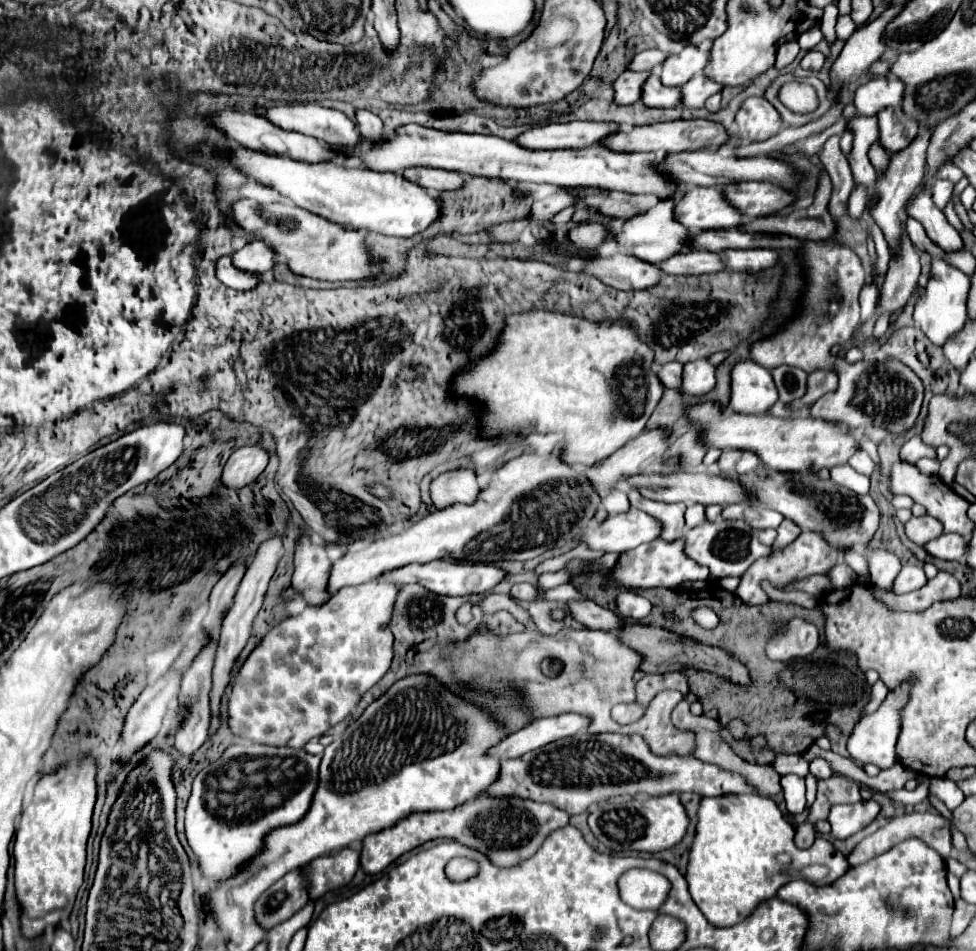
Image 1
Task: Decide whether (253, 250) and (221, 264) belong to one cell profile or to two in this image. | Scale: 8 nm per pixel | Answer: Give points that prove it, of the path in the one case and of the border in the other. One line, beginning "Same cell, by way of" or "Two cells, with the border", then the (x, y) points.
Two cells, with the border (231, 257), (231, 262), (233, 263), (233, 266), (237, 267), (240, 271), (253, 272), (254, 275), (261, 275), (265, 277)

